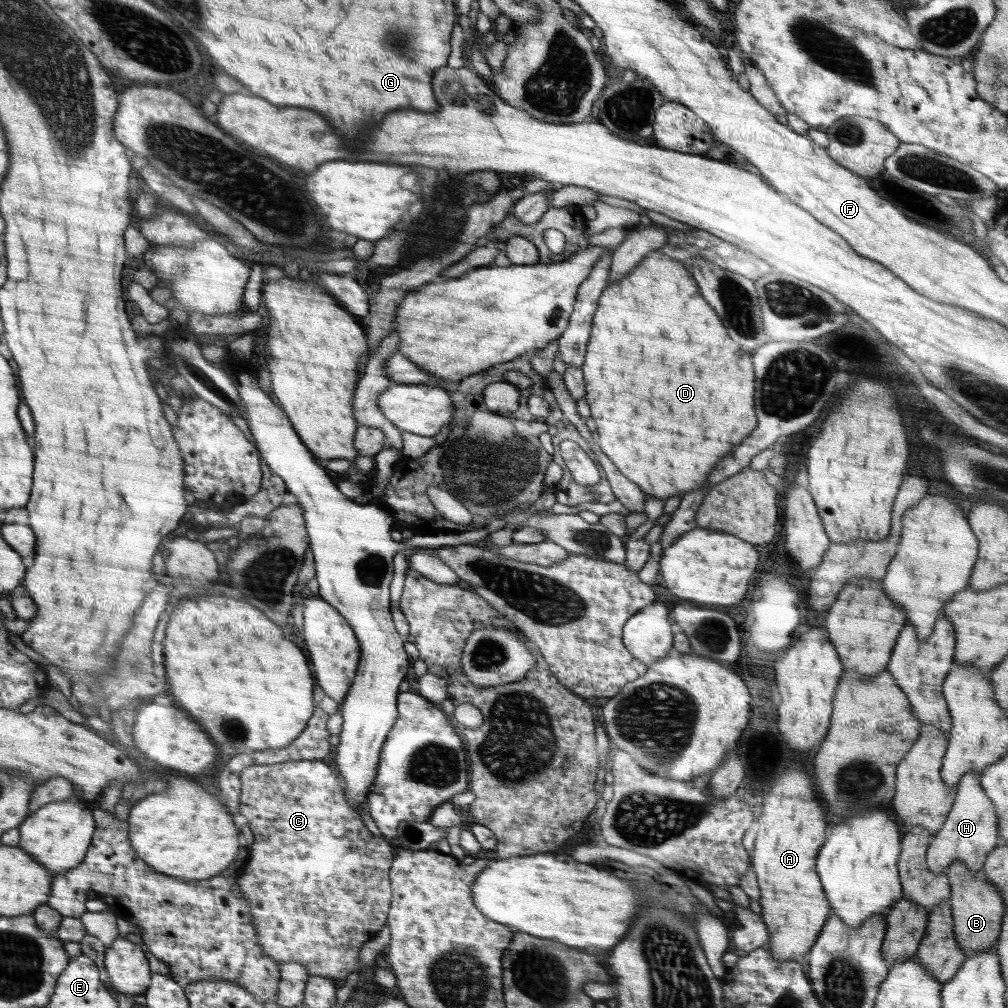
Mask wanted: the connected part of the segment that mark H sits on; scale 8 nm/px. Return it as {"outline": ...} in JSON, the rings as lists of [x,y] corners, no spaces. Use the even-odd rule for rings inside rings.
{"outline":[[[967,772],[957,786],[952,808],[942,828],[932,836],[926,862],[932,874],[940,874],[957,860],[961,860],[971,872],[983,868],[987,856],[1000,844],[998,815],[992,801],[986,796],[979,780],[980,772]]]}

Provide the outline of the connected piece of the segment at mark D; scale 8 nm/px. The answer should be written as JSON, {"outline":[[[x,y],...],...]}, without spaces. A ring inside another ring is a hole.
{"outline":[[[657,250],[644,257],[637,268],[632,269],[618,284],[605,288],[600,297],[600,306],[594,314],[592,324],[592,336],[587,344],[581,369],[585,380],[585,399],[591,410],[591,417],[596,423],[596,432],[600,434],[599,442],[602,452],[614,463],[614,466],[630,482],[637,484],[645,496],[666,501],[677,494],[682,497],[690,490],[702,488],[712,468],[720,462],[722,456],[726,456],[734,446],[742,444],[742,440],[756,428],[756,412],[754,412],[754,370],[750,362],[750,354],[738,348],[722,326],[720,318],[712,312],[712,308],[702,300],[696,280],[686,272],[686,268],[680,262],[670,258]]]}

